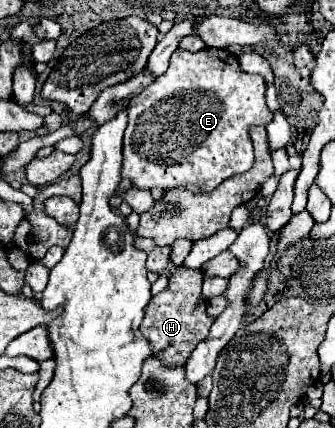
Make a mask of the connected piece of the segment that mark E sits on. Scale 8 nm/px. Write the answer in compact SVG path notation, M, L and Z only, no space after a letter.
M179 48L171 56L169 70L129 102L129 124L127 124L125 140L123 140L123 168L121 168L121 174L123 174L123 178L129 178L133 186L137 186L141 190L151 190L151 188L167 190L167 188L175 188L175 186L185 186L195 194L211 192L223 180L227 180L227 178L231 178L235 174L243 174L253 166L253 144L251 144L251 138L249 138L249 126L251 124L269 124L271 120L273 120L273 112L265 104L265 80L263 80L263 76L243 72L239 68L237 56L229 54L227 50L205 48L201 52L187 52L187 50Z

